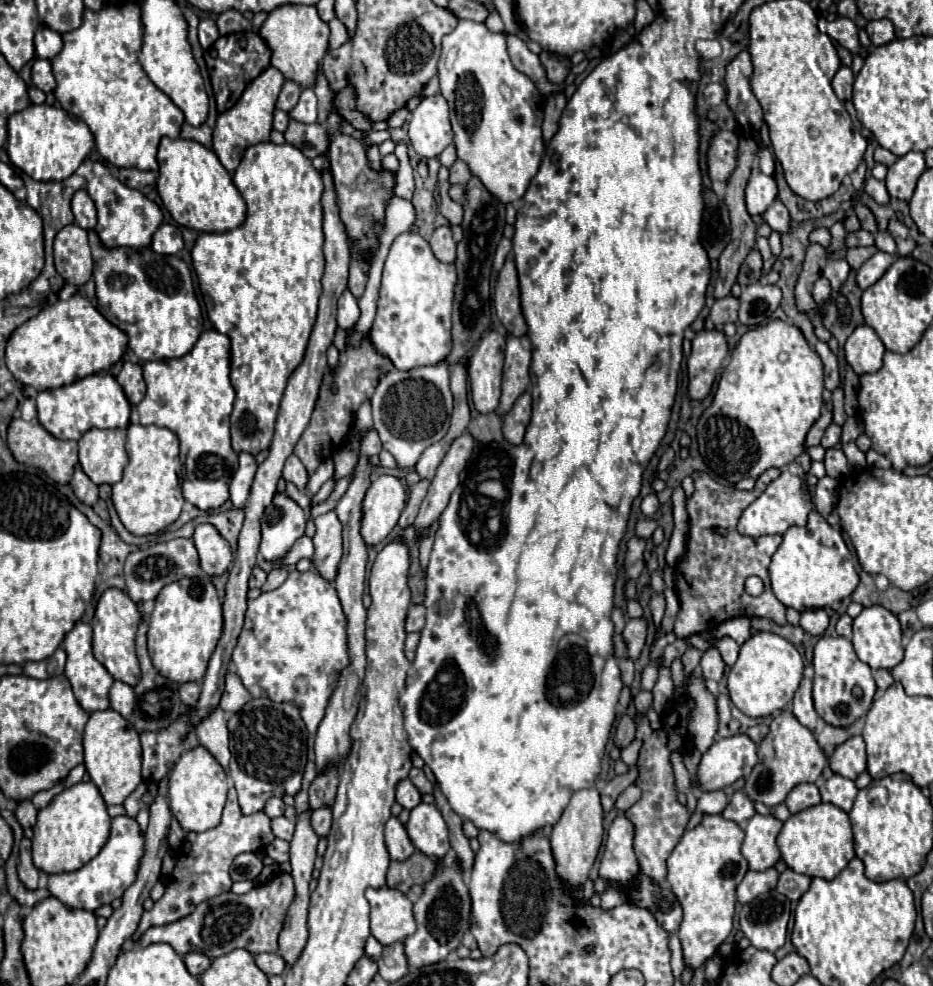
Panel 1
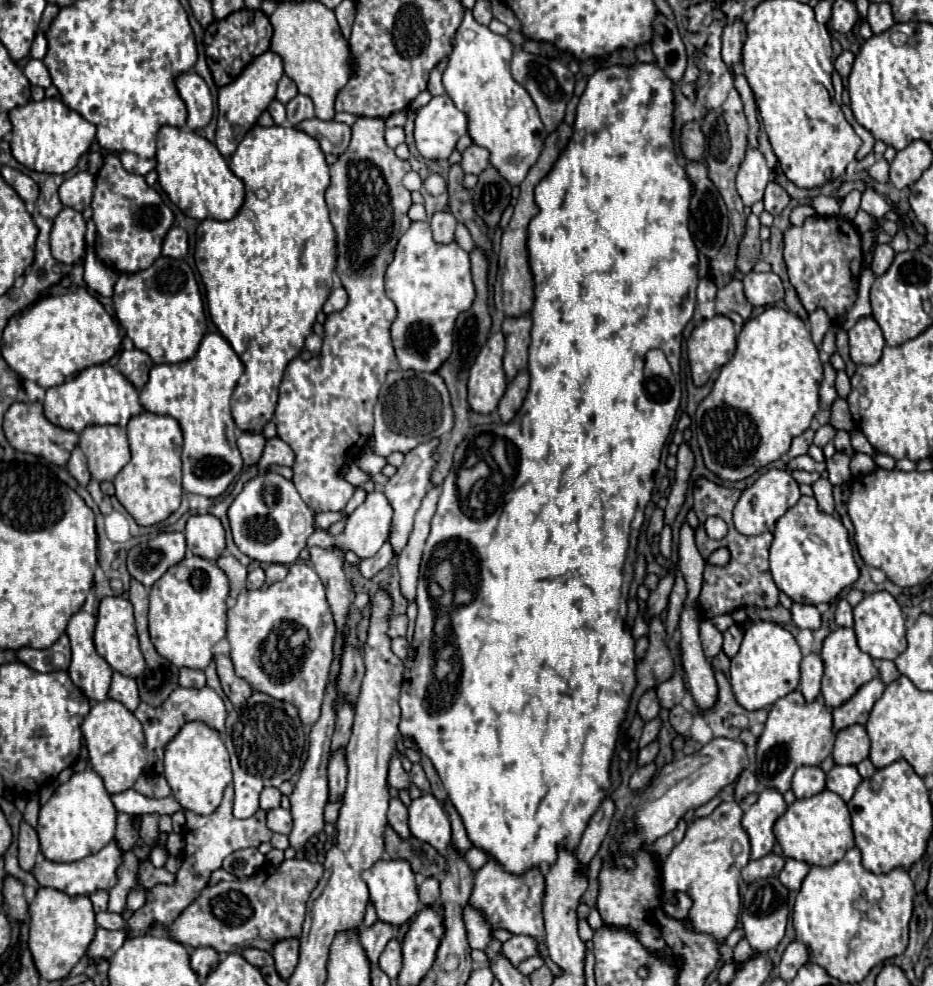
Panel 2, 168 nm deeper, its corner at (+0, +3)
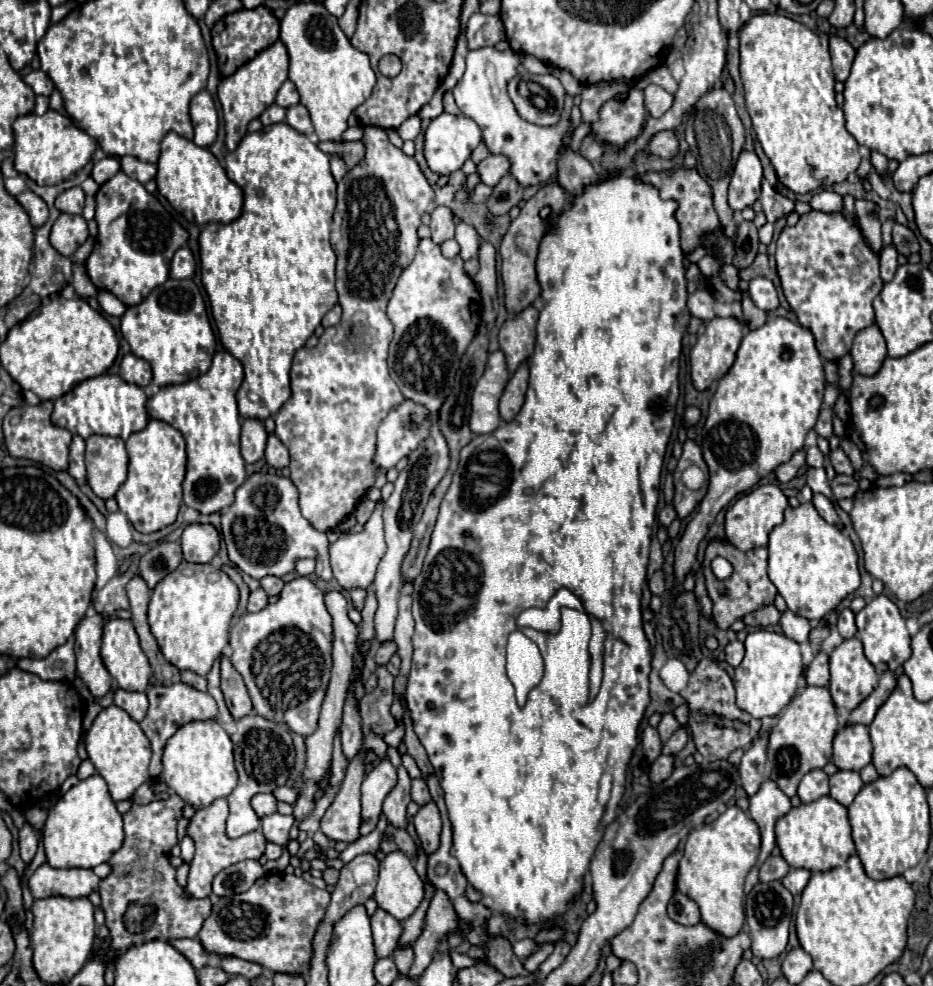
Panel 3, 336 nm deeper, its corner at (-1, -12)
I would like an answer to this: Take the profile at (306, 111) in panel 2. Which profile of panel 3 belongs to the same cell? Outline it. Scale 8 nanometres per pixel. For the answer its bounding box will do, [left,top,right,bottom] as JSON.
[286,104,314,134]

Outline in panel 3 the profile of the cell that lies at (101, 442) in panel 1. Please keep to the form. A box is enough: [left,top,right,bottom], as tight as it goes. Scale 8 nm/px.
[86,436,128,500]

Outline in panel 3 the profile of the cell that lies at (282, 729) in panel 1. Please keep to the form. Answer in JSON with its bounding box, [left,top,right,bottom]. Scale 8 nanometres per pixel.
[226,714,294,838]

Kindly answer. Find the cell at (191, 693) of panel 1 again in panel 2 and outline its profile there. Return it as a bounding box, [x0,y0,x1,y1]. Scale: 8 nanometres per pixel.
[179,667,205,689]

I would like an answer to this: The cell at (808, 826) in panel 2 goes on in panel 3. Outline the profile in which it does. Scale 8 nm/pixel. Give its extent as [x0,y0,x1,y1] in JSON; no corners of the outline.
[776,796,856,872]

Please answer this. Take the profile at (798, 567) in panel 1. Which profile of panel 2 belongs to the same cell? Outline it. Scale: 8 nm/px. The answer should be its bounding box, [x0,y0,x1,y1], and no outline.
[769,495,859,603]

